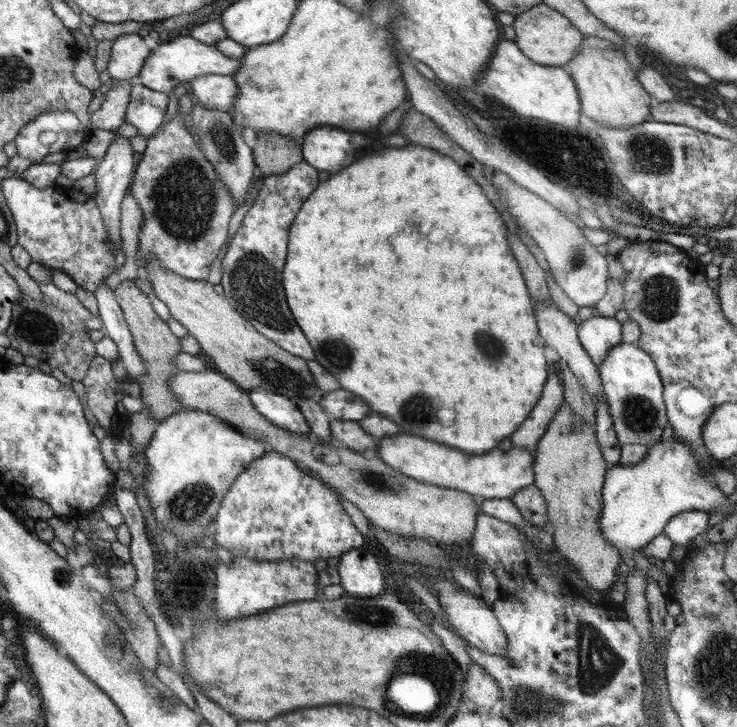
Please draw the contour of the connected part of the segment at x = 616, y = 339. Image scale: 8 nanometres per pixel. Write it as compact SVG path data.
M602 315L582 320L579 328L579 339L588 355L592 357L598 368L602 365L602 359L608 355L612 347L622 343L622 323L616 317Z

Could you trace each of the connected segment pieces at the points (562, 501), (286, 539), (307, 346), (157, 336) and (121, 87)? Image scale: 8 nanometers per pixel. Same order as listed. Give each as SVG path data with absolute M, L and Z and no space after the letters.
M564 402L534 450L535 486L546 500L550 518L547 527L554 538L554 550L564 556L588 586L601 596L606 595L617 581L616 570L622 564L620 550L603 536L599 524L608 470L595 426L580 420Z
M270 451L252 462L247 471L231 485L216 518L215 538L218 546L224 546L234 556L271 561L292 558L312 562L320 559L328 560L343 555L353 548L360 548L364 544L364 536L358 532L350 516L344 512L335 490L330 490L320 480L308 476L290 457L276 451Z
M303 160L295 164L291 170L264 177L258 196L252 202L239 229L232 236L221 260L223 296L228 296L228 300L236 304L235 308L240 308L240 312L245 310L248 320L256 320L264 326L271 326L260 328L264 336L280 344L280 347L288 348L288 352L296 352L296 356L303 356L307 361L315 360L315 350L292 316L286 302L282 280L283 266L289 249L290 226L302 204L316 190L320 182L319 171Z
M124 280L114 289L116 302L123 310L124 318L132 333L132 341L136 351L140 353L142 361L146 363L146 374L142 378L138 378L136 383L141 387L141 401L143 406L148 407L152 411L152 415L156 417L156 421L167 419L168 416L176 414L179 410L185 410L184 404L176 396L176 392L171 388L172 375L179 370L177 358L180 354L180 340L170 329L167 321L158 316L152 310L152 304L148 300L148 296L136 286L134 280Z
M116 80L105 94L100 109L91 114L93 129L112 130L116 133L125 122L132 84L130 80Z

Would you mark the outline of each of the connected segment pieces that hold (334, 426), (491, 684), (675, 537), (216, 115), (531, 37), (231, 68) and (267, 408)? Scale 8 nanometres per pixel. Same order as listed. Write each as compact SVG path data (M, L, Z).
M332 419L330 422L332 438L341 446L356 452L376 453L378 439L366 433L358 421Z
M470 662L466 698L482 711L488 711L502 698L498 681L480 663Z
M704 511L681 512L666 527L664 534L675 545L688 545L709 528L710 513Z
M194 103L192 112L188 116L188 128L195 134L204 155L215 165L216 172L227 185L235 202L240 204L242 200L246 200L248 186L252 182L257 164L252 160L252 148L242 139L242 134L232 116L226 112L204 108L200 103Z
M543 3L516 16L512 26L516 33L515 44L522 52L536 64L548 65L549 67L566 66L572 58L580 53L585 38L582 32L568 21L566 16Z
M173 34L167 44L154 45L156 51L147 59L142 70L139 72L142 85L152 90L170 93L180 82L192 82L193 78L217 74L230 76L240 70L240 61L224 56L216 46L202 44L191 36Z
M252 388L249 393L252 404L272 421L272 424L302 436L312 435L308 421L290 397L282 396L268 388Z

